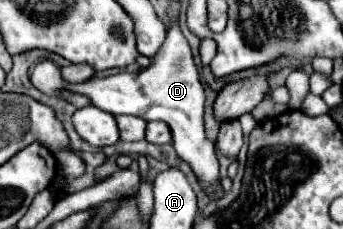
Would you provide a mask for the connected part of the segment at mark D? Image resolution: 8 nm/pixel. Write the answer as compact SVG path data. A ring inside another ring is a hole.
M174 24L168 30L168 36L158 50L158 54L152 58L150 66L140 70L140 72L118 72L112 76L94 76L86 82L72 84L62 78L60 66L56 66L50 60L42 60L36 64L32 76L30 76L34 88L38 88L46 96L60 96L60 92L70 92L70 94L82 94L90 100L92 106L106 110L114 116L118 114L134 114L142 116L144 120L162 120L170 126L172 136L174 136L174 148L178 156L188 162L202 186L204 192L212 192L220 184L218 176L218 158L214 154L214 142L206 138L204 132L204 86L200 82L198 68L192 58L190 44L186 42L184 34L180 28Z

